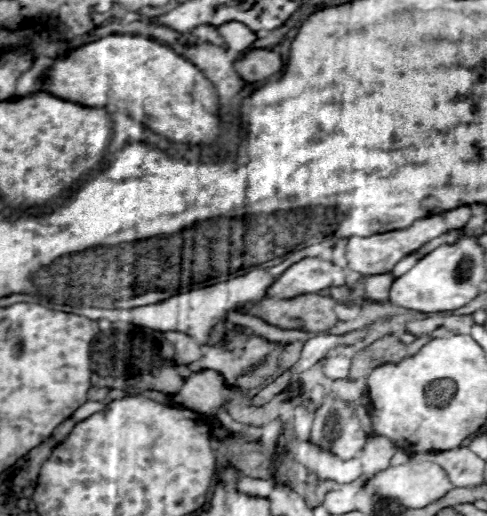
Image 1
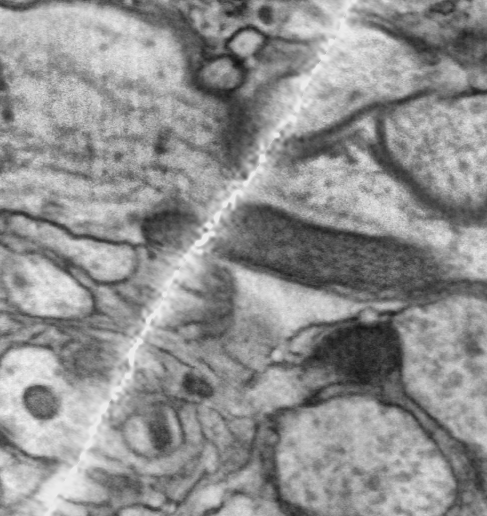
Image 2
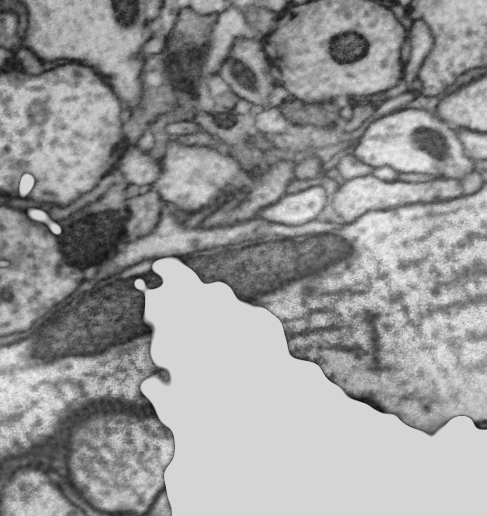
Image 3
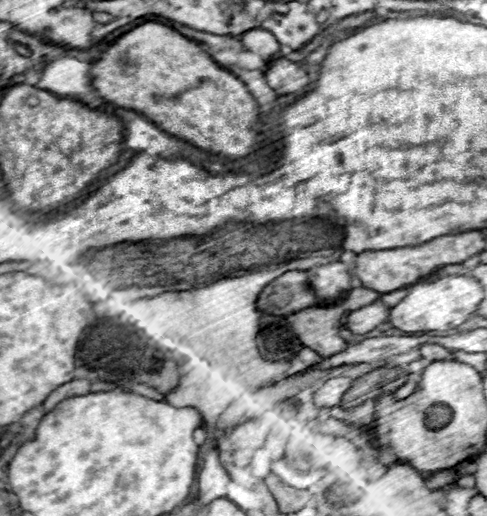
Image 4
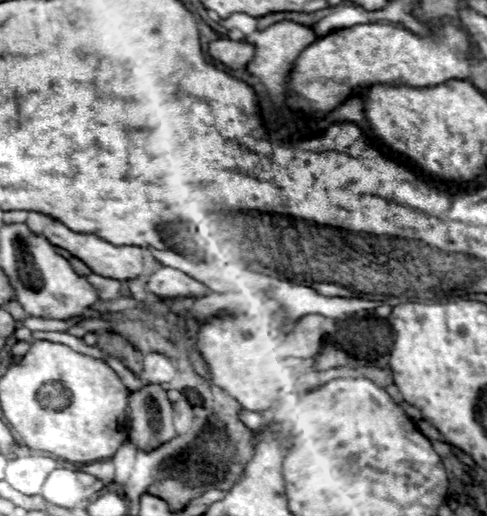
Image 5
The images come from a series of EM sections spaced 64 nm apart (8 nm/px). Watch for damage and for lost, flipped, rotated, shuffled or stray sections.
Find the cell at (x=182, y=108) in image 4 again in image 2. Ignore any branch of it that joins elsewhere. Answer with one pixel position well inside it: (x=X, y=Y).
(x=360, y=65)

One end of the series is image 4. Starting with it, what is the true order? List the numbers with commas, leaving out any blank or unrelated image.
4, 2, 1, 3, 5

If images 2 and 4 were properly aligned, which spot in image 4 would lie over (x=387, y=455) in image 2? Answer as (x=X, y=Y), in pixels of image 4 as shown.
(x=81, y=445)

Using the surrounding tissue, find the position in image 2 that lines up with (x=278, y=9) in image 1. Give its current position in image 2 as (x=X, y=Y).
(x=204, y=16)

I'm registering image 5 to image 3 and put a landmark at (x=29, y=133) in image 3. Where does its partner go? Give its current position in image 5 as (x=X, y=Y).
(x=361, y=465)

